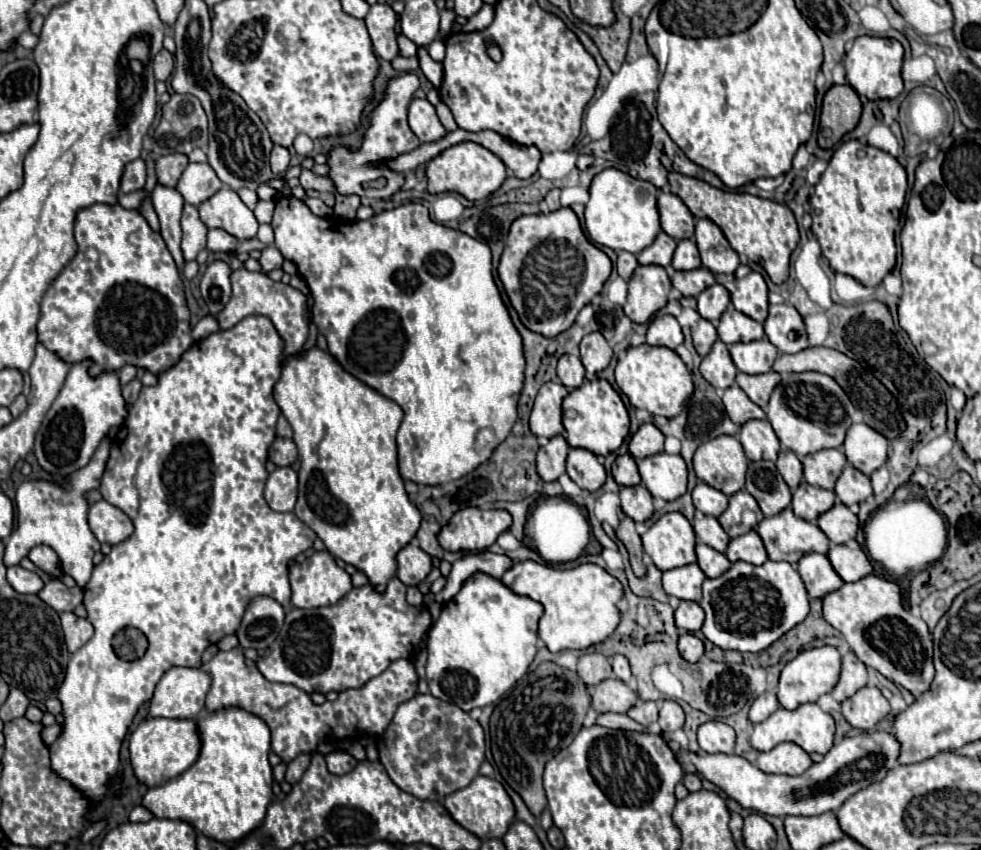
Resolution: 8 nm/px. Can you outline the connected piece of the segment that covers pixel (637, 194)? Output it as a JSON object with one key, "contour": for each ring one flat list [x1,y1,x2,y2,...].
{"contour":[[604,169,594,175,590,185,590,201,584,209,586,231,590,239,598,245,610,247,614,251,630,251,638,255,648,247,660,231,658,209,656,209,656,187,648,181,634,179,618,169]]}

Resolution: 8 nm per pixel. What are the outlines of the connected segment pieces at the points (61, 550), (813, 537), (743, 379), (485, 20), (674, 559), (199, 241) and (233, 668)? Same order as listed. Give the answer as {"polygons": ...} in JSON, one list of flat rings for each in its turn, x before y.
{"polygons":[[[104,439,100,447,96,449,90,463,72,473,66,483,54,485,46,481,26,481,16,491,16,507,18,507,18,529,4,541,4,565,12,567,18,565,22,557,28,555,28,551,34,545,48,545,58,553,60,569,62,573,70,575,78,587,84,587,90,581,94,563,92,557,100,549,100,541,94,537,94,533,88,527,86,515,88,515,88,503,84,499,84,493,90,489,98,489,102,483,102,473,106,467,110,455,110,439]],[[790,507,778,513,778,517,764,517,756,531,772,561,796,563,806,553,828,551,828,537,820,527,796,517]],[[774,371,762,373,762,375,746,375,746,373,738,373,736,375,736,383,738,387,762,409,766,409,768,399,772,389,780,383,780,375]],[[484,5,474,17,470,17,465,25,462,26,463,32,480,31,486,29,494,19,494,7,492,5]],[[682,513,662,515,642,535,642,545,660,571,696,563,696,555,692,551,692,545,696,545,694,529]],[[190,203,184,205,182,211,182,251,184,251,184,259,196,259,196,255,206,247,206,233,208,227,202,225,202,219,198,217,198,209]],[[234,647,228,653,218,651,208,663,202,663,200,669,212,677,208,711,222,707,244,707,246,711,264,719,272,731,272,751,282,757,284,763,290,763,300,753,314,751,318,739,328,737,330,733,336,739,356,737,366,731,380,737,390,725,396,707,418,693,418,675,408,659,394,661,382,675,370,679,364,687,346,689,338,693,336,701,326,701,324,705,314,705,310,695,294,685,266,681,256,665,246,665,240,647]]]}

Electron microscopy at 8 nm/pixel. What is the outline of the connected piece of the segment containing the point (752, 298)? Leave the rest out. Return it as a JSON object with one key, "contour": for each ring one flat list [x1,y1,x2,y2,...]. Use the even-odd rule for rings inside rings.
{"contour":[[752,271,744,279,738,279,736,291,730,297,732,297,732,305,740,313,744,313,760,323,766,319,766,315,768,315,768,287,760,273]]}

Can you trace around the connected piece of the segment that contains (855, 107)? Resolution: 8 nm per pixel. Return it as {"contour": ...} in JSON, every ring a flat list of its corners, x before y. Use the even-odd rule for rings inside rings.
{"contour":[[834,85,822,103,818,145,822,149,832,149,848,131,852,131,862,115,862,105,856,91,848,85]]}

